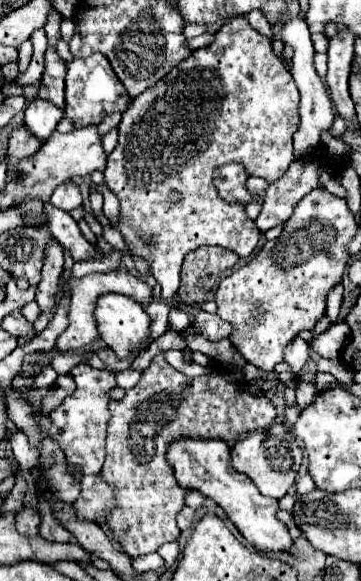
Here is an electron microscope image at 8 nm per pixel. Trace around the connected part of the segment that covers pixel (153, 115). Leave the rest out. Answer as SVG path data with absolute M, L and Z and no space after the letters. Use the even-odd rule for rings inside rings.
M237 16L233 20L227 20L217 30L217 34L215 34L215 38L213 38L213 42L209 46L193 50L193 54L189 54L189 58L185 58L185 62L179 62L165 78L161 78L161 82L157 82L155 86L151 86L149 90L145 90L143 94L133 98L133 104L129 106L129 110L123 114L123 118L119 122L119 128L117 128L119 130L119 142L117 142L115 150L111 152L107 168L105 168L103 174L105 174L107 188L119 198L119 206L121 206L121 218L115 224L115 228L121 232L125 244L129 246L129 254L131 256L139 256L149 264L149 272L155 276L155 280L161 286L161 298L163 300L171 300L175 296L177 286L179 286L181 262L183 262L187 252L191 252L191 250L195 250L195 248L199 248L203 244L209 244L209 246L221 246L221 248L233 250L239 258L247 258L255 250L261 232L257 230L255 222L247 218L245 206L227 204L225 200L219 198L219 194L217 194L217 190L213 186L213 172L215 172L217 166L235 160L235 162L245 164L245 168L247 168L247 172L251 176L265 178L265 180L279 180L285 174L285 170L289 168L289 164L293 162L293 134L299 128L299 110L297 108L299 108L299 90L297 90L297 86L293 82L293 76L285 70L283 62L273 54L271 38L267 38L267 36L259 34L255 28L251 28L251 24L249 24L249 20L245 16ZM171 192L179 192L181 198L177 202L165 202Z

